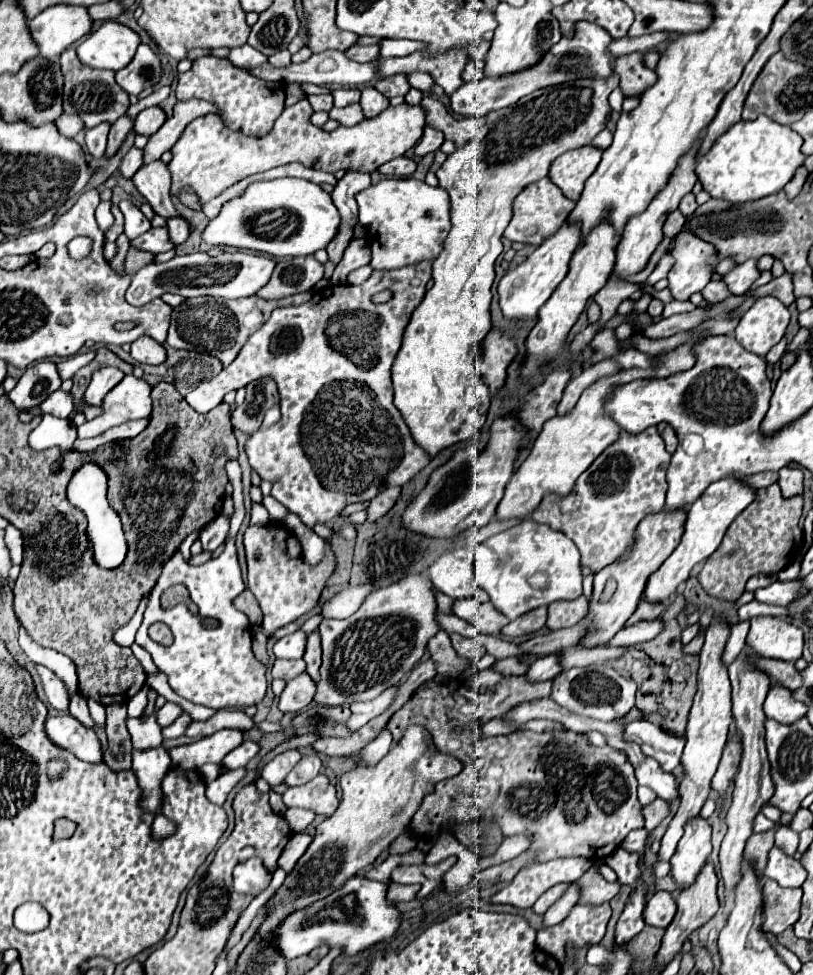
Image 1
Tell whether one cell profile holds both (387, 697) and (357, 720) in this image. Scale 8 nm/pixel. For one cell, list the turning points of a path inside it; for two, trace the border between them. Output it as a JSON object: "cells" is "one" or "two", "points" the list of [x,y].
{"cells":"one","points":[[361,717]]}

